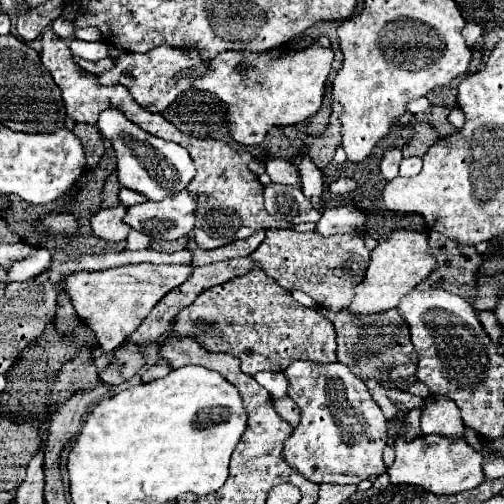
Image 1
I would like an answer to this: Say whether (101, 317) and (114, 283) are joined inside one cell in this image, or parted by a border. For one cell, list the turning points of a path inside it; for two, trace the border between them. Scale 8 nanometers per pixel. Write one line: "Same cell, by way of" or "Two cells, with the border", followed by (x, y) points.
Same cell, by way of (103, 300)

